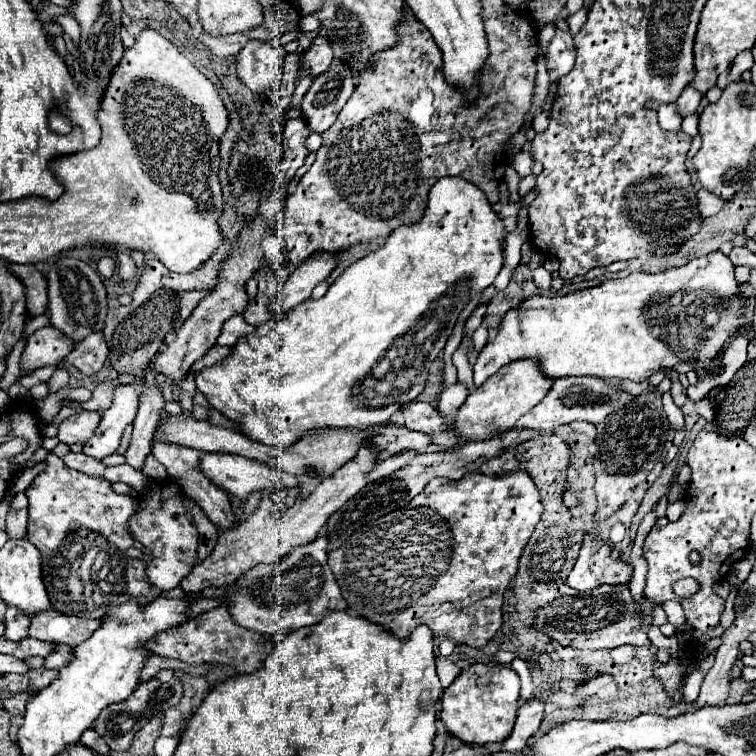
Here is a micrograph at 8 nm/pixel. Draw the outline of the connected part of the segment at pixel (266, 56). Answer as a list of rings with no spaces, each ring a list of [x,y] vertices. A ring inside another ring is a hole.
[[[249,41],[237,55],[239,79],[257,95],[269,95],[279,87],[285,49],[265,41]]]

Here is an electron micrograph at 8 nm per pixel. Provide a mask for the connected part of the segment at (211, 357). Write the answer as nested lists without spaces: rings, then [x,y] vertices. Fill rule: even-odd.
[[[214,345],[201,359],[197,360],[193,364],[190,370],[190,374],[195,376],[204,368],[213,366],[214,364],[221,362],[230,353],[230,347]]]

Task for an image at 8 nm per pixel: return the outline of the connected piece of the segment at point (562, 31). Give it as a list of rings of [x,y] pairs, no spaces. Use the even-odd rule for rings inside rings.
[[[559,19],[555,23],[557,33],[545,51],[545,63],[547,63],[547,73],[551,81],[559,81],[563,75],[567,75],[573,69],[575,63],[575,45],[573,37],[569,33],[569,25],[565,19]]]

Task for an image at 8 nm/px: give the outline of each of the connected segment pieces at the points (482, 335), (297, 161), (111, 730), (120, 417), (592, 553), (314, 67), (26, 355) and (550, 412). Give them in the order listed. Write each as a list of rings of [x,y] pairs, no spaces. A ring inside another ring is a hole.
[[[485,317],[481,323],[481,327],[473,333],[473,343],[475,343],[475,351],[481,351],[481,347],[487,343],[487,337],[489,337],[489,327],[487,327],[487,321]]]
[[[295,117],[285,123],[285,133],[283,133],[283,161],[281,161],[281,171],[287,179],[287,183],[293,179],[295,171],[303,165],[309,149],[305,147],[305,141],[309,137],[309,127],[305,119]]]
[[[163,669],[159,671],[155,677],[151,677],[149,681],[141,683],[137,687],[137,691],[133,691],[133,695],[129,695],[127,701],[121,701],[119,705],[117,703],[111,703],[109,707],[105,707],[105,711],[101,711],[101,715],[97,717],[97,723],[95,723],[95,729],[97,733],[109,743],[111,749],[115,751],[123,751],[123,749],[129,749],[131,741],[133,741],[133,735],[157,713],[163,713],[171,707],[175,707],[179,701],[181,701],[181,695],[183,695],[183,681],[171,671],[171,669]]]
[[[129,385],[115,387],[113,403],[109,409],[101,413],[101,423],[95,431],[95,437],[85,443],[83,453],[91,455],[95,459],[103,459],[117,451],[119,439],[123,435],[123,429],[133,423],[139,407],[139,391]]]
[[[585,537],[575,567],[567,577],[567,585],[577,591],[589,591],[603,583],[617,585],[629,583],[631,567],[625,561],[611,559],[611,547],[603,541],[593,541]]]
[[[317,35],[313,43],[307,47],[305,59],[309,63],[311,75],[321,75],[323,71],[327,71],[329,65],[333,63],[333,47],[329,47],[329,39],[325,39],[323,35]]]
[[[53,325],[35,331],[21,355],[21,373],[25,375],[27,371],[61,363],[73,349],[73,339],[67,337],[69,335],[61,335],[61,331],[57,331]]]
[[[561,377],[561,379],[553,381],[553,387],[545,395],[545,399],[541,399],[541,403],[537,403],[531,413],[523,415],[513,429],[543,429],[543,431],[551,431],[551,429],[555,429],[559,425],[567,425],[567,423],[573,423],[573,421],[587,421],[587,423],[597,425],[609,413],[625,407],[633,399],[635,397],[631,393],[619,389],[615,383],[611,383],[607,379],[597,379],[597,377]]]

